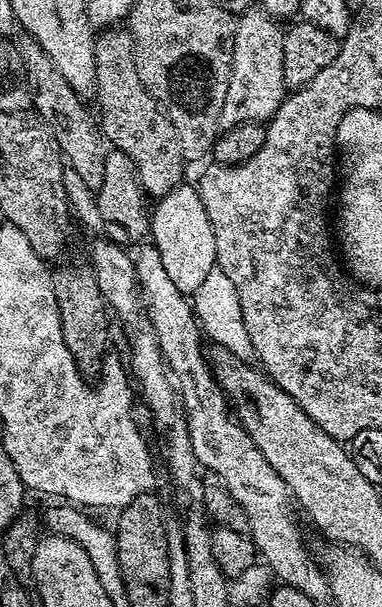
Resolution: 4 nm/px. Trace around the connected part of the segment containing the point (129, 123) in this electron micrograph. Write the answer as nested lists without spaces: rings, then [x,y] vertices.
[[[104,29],[96,35],[94,49],[96,89],[94,98],[100,106],[98,127],[115,150],[126,153],[136,163],[136,176],[145,196],[159,201],[181,186],[186,160],[180,151],[176,130],[163,107],[152,98],[138,77],[134,41],[128,29]]]

